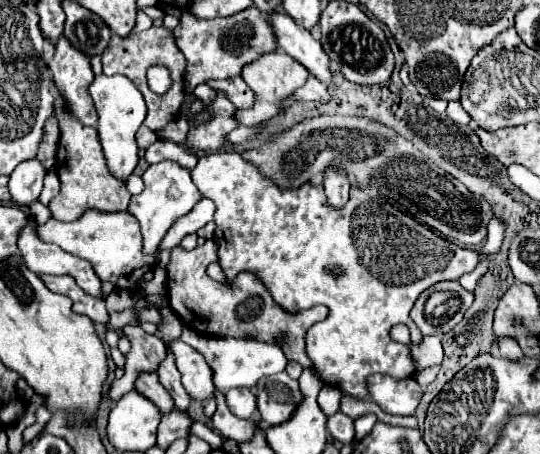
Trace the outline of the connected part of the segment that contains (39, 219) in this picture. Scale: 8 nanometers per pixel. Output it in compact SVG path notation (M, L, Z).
M39 200L29 204L29 212L31 212L31 218L33 218L37 224L43 224L43 222L47 222L47 220L51 218L51 212L49 212L49 208L47 208L45 204L41 204Z

